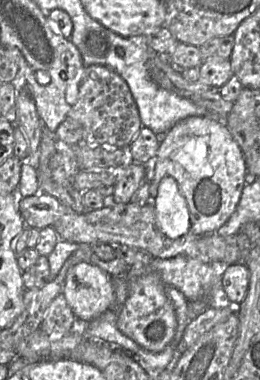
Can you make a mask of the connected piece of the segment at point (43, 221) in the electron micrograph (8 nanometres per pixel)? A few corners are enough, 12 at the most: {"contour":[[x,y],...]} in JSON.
{"contour":[[45,193],[22,198],[25,227],[52,227],[75,212]]}

